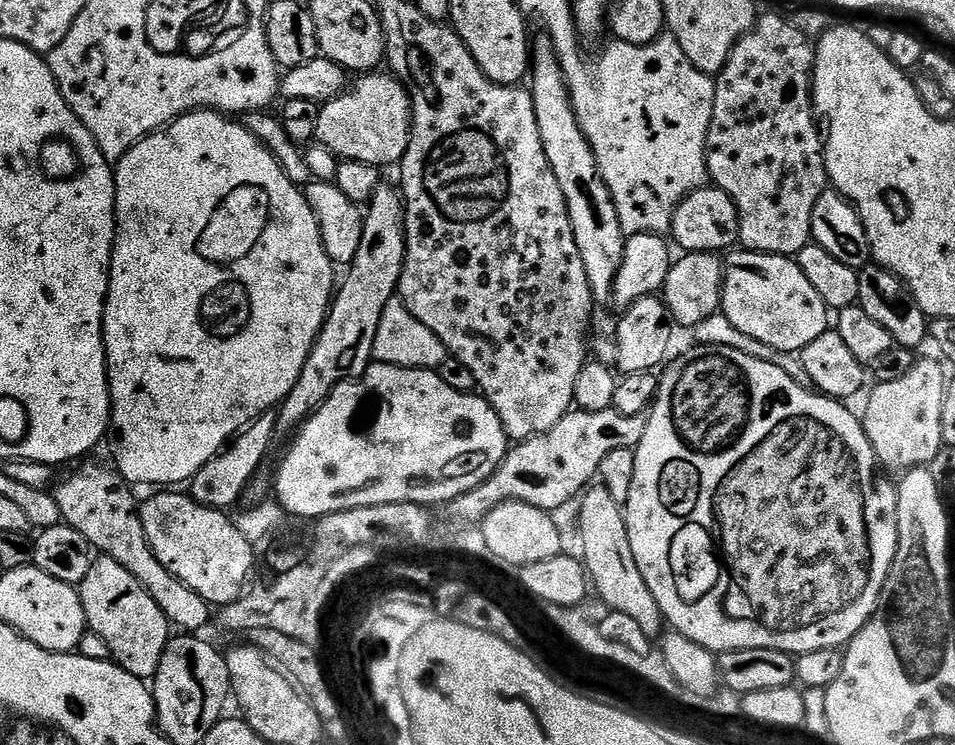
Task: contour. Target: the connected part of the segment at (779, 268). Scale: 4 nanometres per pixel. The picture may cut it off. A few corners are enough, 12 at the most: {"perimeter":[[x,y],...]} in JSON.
{"perimeter":[[733,251],[720,312],[741,337],[799,354],[829,306],[795,259]]}

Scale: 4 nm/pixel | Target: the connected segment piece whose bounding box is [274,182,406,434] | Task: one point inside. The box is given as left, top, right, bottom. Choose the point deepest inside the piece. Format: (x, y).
(343, 351)

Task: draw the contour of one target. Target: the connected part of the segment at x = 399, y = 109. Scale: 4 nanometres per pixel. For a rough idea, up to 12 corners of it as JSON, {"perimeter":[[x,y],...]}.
{"perimeter":[[357,75],[321,107],[341,161],[396,166],[412,101],[395,76]]}

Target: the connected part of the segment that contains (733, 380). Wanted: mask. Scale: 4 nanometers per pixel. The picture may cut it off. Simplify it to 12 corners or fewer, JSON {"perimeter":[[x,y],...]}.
{"perimeter":[[743,347],[663,369],[623,504],[675,631],[840,650],[896,493]]}

